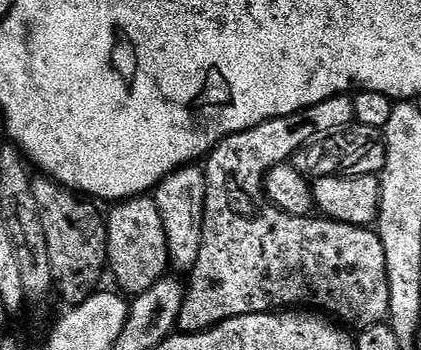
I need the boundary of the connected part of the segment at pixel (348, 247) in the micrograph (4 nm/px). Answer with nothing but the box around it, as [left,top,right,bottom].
[178,93,390,334]

